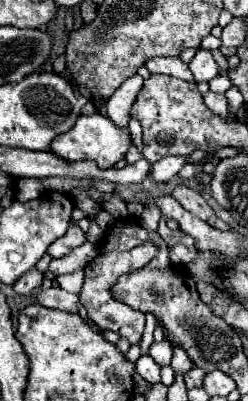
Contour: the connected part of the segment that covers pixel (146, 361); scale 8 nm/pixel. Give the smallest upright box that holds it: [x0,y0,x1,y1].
[135,356,161,384]

